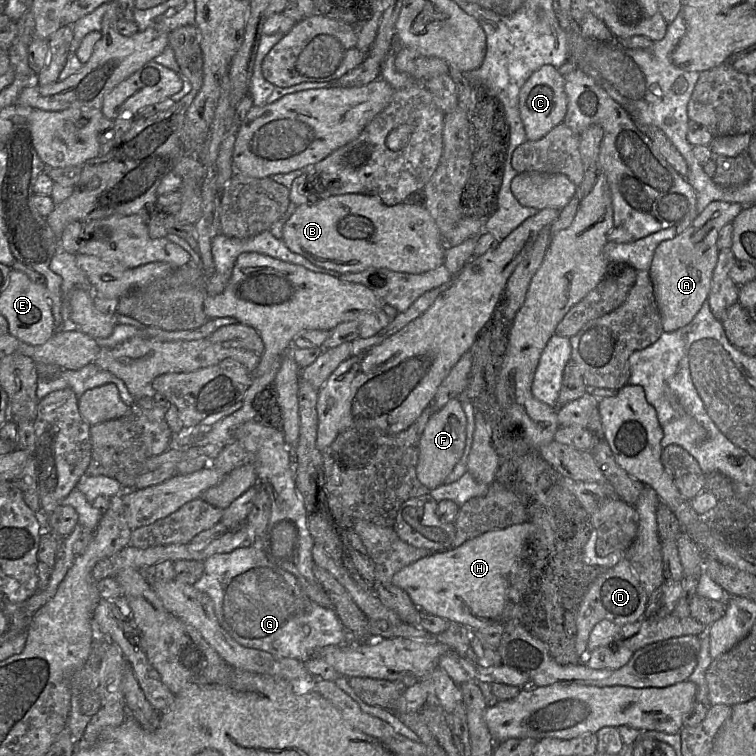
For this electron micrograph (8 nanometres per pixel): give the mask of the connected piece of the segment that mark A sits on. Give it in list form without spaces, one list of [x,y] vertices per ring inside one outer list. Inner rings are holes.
[[[712,201],[682,233],[661,242],[655,249],[649,275],[663,332],[673,332],[689,324],[708,299],[718,261],[719,231],[727,223],[733,222],[743,208],[739,203]]]

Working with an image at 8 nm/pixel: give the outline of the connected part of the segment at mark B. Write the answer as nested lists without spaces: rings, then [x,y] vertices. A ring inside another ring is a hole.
[[[344,194],[298,206],[284,222],[281,240],[313,265],[340,274],[369,268],[422,274],[443,265],[448,247],[424,206],[387,206],[379,198],[364,194]]]

